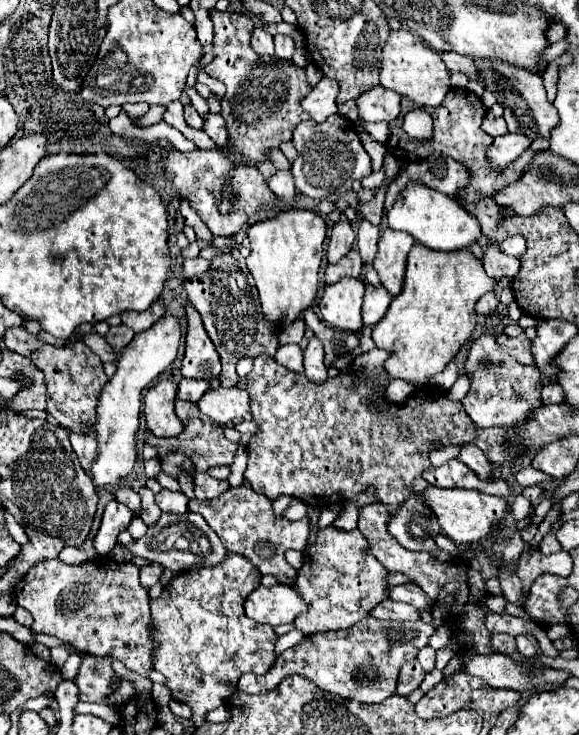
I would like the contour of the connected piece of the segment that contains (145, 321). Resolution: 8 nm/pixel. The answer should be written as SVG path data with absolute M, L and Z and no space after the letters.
M150 309L148 311L142 311L142 313L138 313L138 311L124 311L120 317L122 317L122 323L126 327L134 329L136 333L146 331L148 327L152 327L158 321L158 317Z

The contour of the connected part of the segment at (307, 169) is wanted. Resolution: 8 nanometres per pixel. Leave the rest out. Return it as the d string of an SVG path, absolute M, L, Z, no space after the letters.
M332 115L324 123L316 123L312 119L300 123L294 131L292 139L298 157L292 163L292 175L296 189L312 199L338 197L352 189L352 183L372 175L372 159L360 143L354 123L342 115Z

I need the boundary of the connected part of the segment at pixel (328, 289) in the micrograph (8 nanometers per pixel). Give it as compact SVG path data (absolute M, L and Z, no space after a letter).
M342 277L338 283L326 285L320 301L320 315L324 323L336 329L360 331L364 281L358 277Z

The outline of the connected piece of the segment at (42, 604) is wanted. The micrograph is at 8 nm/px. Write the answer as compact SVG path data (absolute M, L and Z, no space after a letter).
M100 557L98 561L86 561L80 565L68 565L62 559L48 559L32 567L24 579L14 589L14 599L20 607L32 613L34 633L44 633L72 643L78 651L90 655L114 655L128 669L146 677L152 669L150 653L152 641L148 641L148 621L150 621L150 597L148 591L138 581L140 567L134 563L118 563L112 557Z

